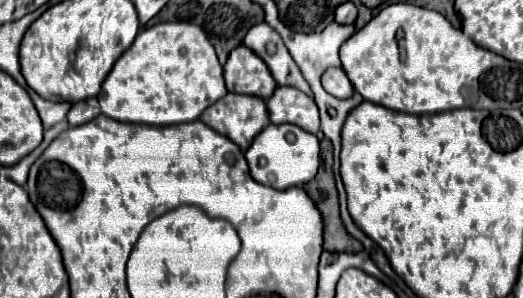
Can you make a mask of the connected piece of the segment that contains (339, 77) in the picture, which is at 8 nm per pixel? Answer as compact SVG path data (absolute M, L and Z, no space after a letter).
M328 69L322 75L322 85L330 95L334 95L338 99L346 99L346 97L354 95L354 87L350 85L350 79L346 77L346 73L342 69Z

